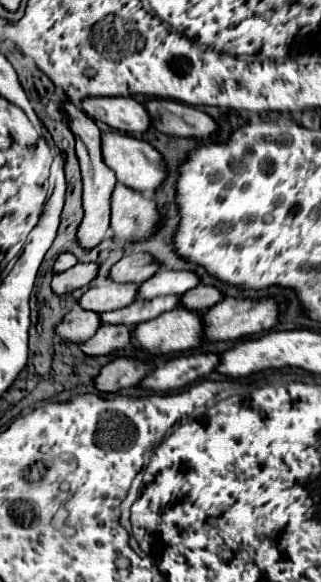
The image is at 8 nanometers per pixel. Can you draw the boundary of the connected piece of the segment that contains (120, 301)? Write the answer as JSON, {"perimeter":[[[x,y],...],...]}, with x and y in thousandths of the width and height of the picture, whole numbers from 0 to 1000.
{"perimeter":[[[333,486],[302,497],[277,497],[240,521],[252,531],[321,538],[321,534],[358,534],[421,517],[427,490],[377,490],[377,486]]]}

